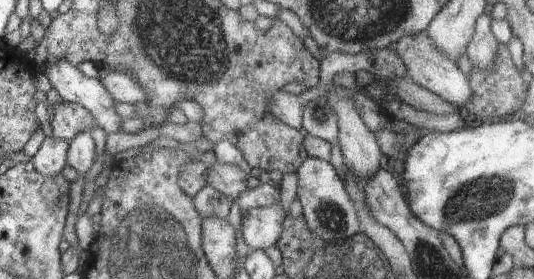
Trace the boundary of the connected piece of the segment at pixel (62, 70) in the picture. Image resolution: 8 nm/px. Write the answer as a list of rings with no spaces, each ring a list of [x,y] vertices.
[[[50,58],[45,63],[43,74],[48,77],[50,84],[57,94],[68,103],[77,103],[86,108],[94,116],[95,123],[102,127],[107,134],[116,134],[119,130],[121,117],[113,110],[116,102],[109,91],[99,82],[98,78],[86,77],[78,67],[63,59]]]

